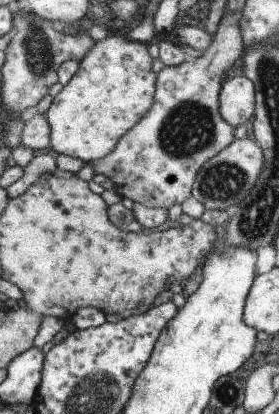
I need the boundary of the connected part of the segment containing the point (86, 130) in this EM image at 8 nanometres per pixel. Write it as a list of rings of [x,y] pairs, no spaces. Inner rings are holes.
[[[125,32],[95,42],[83,58],[81,70],[69,86],[63,86],[47,110],[53,128],[51,148],[59,154],[81,158],[85,164],[105,158],[117,140],[151,110],[153,84],[155,74],[151,72],[151,58],[145,44],[129,40]]]

